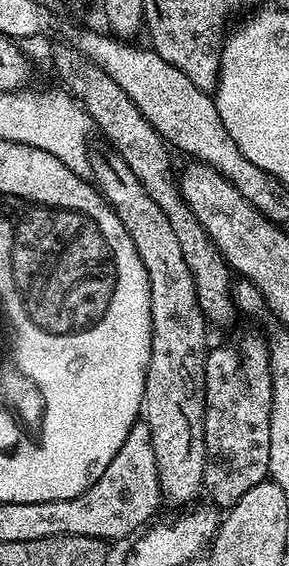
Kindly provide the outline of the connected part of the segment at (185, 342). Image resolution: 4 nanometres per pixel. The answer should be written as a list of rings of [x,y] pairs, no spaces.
[[[103,145],[91,152],[90,175],[101,195],[114,209],[118,221],[130,233],[150,281],[152,348],[144,386],[143,420],[150,429],[154,457],[158,461],[160,494],[172,503],[192,505],[202,495],[206,465],[206,381],[204,366],[210,350],[209,324],[199,308],[191,276],[177,234],[169,218],[131,172],[119,152]]]

